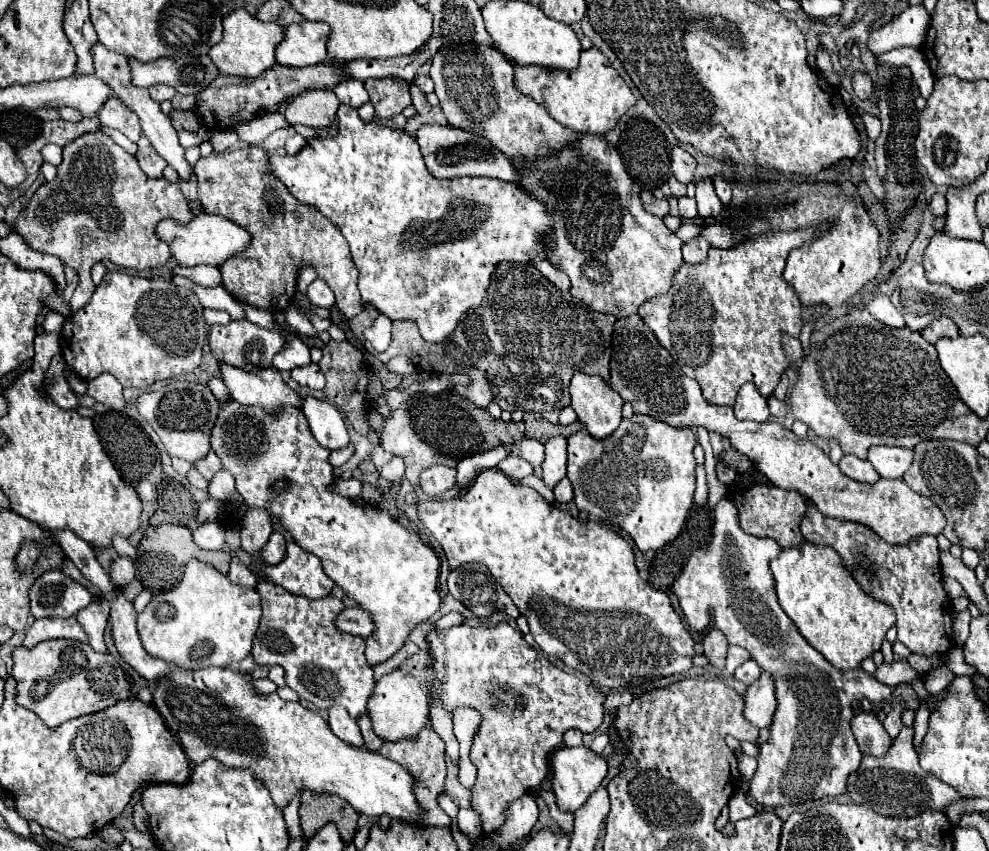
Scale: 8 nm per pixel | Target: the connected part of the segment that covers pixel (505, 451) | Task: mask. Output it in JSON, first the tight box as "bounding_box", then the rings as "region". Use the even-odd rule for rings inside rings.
{"bounding_box":[456,447,510,487],"region":[[[496,447],[492,451],[484,451],[484,453],[476,453],[476,455],[470,455],[470,457],[464,457],[462,461],[458,461],[456,465],[456,485],[458,487],[468,487],[472,483],[472,479],[484,471],[484,469],[490,469],[490,467],[496,467],[504,457],[510,455],[510,449],[508,447]]]}

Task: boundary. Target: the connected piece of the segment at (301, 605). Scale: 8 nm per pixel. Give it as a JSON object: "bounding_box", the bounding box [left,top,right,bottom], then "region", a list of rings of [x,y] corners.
{"bounding_box":[252,581,376,719],"region":[[[258,581],[256,591],[262,599],[262,619],[252,645],[254,661],[262,667],[284,667],[286,685],[318,709],[342,705],[352,719],[364,715],[376,681],[364,657],[364,639],[336,629],[336,617],[344,611],[344,601],[334,595],[316,601],[292,597],[280,585],[266,581]]]}

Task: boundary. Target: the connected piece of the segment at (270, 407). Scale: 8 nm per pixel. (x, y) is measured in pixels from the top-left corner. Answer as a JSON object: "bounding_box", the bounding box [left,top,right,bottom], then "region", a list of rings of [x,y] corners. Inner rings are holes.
{"bounding_box":[220,365,300,415],"region":[[[220,365],[220,371],[224,383],[232,393],[232,399],[242,405],[258,405],[272,415],[280,413],[284,407],[300,409],[298,393],[290,389],[282,381],[282,375],[272,367],[246,373],[230,365]]]}

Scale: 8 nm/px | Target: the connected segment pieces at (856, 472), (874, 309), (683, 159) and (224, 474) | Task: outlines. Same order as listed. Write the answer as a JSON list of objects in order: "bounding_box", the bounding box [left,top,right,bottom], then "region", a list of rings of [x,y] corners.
[{"bounding_box":[838,455,880,483],"region":[[[844,455],[842,461],[838,463],[840,471],[844,471],[850,479],[854,481],[862,481],[862,483],[876,483],[880,479],[880,475],[876,473],[876,469],[872,467],[870,461],[860,459],[856,455]]]},{"bounding_box":[866,295,906,329],"region":[[[886,295],[874,297],[874,299],[868,303],[866,309],[872,313],[872,317],[876,317],[880,323],[884,323],[884,325],[888,325],[888,327],[892,327],[892,329],[906,327],[904,317],[894,309],[894,305],[890,303],[890,299],[888,299]]]},{"bounding_box":[670,145,696,185],"region":[[[680,145],[674,147],[674,155],[672,155],[672,161],[670,161],[670,171],[676,175],[676,179],[684,185],[688,185],[694,177],[694,171],[696,171],[696,161],[694,157],[684,151]]]},{"bounding_box":[208,469,234,501],"region":[[[220,469],[210,481],[210,487],[208,487],[210,497],[224,501],[232,491],[234,491],[234,477],[226,469]]]}]

